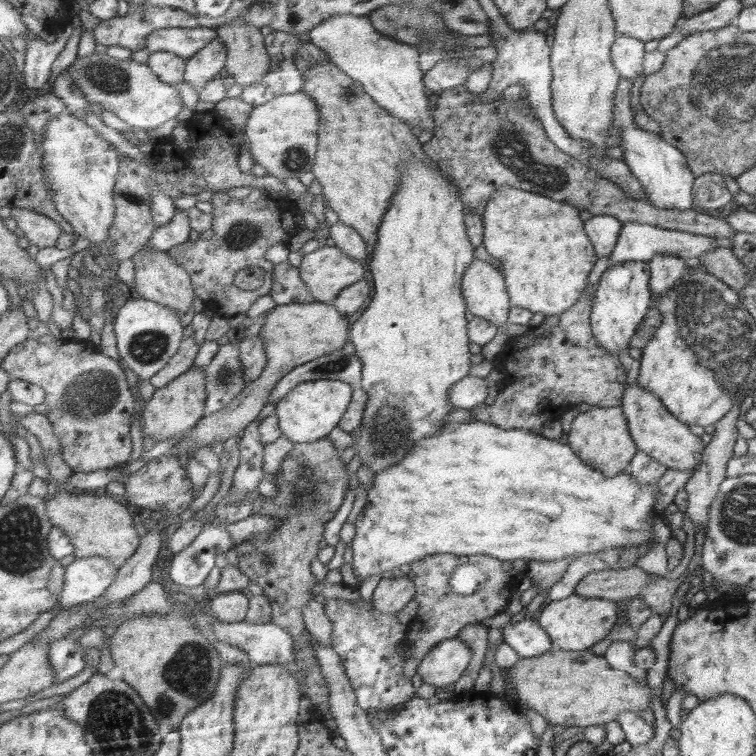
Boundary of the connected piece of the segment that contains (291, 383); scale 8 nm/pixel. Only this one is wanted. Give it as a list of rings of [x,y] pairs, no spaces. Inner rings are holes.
[[[349,339],[341,350],[317,357],[311,362],[306,362],[291,372],[288,372],[278,383],[272,392],[264,414],[273,410],[281,399],[285,398],[291,390],[301,382],[316,380],[342,380],[353,387],[361,387],[364,372],[364,362],[356,353],[354,342]]]

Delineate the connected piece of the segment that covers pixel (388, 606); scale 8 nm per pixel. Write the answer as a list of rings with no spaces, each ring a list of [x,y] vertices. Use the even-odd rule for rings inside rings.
[[[407,575],[381,578],[373,592],[373,602],[377,610],[385,614],[401,612],[416,597],[416,584]]]

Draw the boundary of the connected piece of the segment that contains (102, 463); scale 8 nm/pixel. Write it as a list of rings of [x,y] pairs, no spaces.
[[[29,338],[7,353],[2,368],[13,379],[42,386],[49,407],[43,414],[53,423],[63,443],[63,460],[74,473],[113,469],[131,460],[135,401],[118,360],[102,354],[89,340],[41,343]]]

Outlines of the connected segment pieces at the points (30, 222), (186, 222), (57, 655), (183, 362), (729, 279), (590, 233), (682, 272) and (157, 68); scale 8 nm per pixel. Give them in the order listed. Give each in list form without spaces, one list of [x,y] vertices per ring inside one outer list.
[[[23,208],[13,209],[11,217],[19,223],[27,240],[39,249],[54,247],[61,236],[62,226],[53,218]]]
[[[179,210],[169,224],[156,227],[156,232],[145,249],[168,252],[171,248],[177,248],[191,238],[193,230],[190,224],[189,212]]]
[[[70,637],[55,640],[50,644],[48,651],[58,682],[65,682],[67,678],[77,676],[85,670],[85,666],[88,666],[85,650],[78,644],[77,639]]]
[[[193,336],[184,338],[177,354],[171,358],[168,365],[160,370],[150,382],[156,389],[167,386],[177,377],[188,372],[196,364],[197,355],[200,353],[200,344]]]
[[[715,247],[712,251],[698,256],[698,259],[707,273],[735,292],[748,281],[748,268],[743,266],[728,248]]]
[[[593,215],[582,223],[596,258],[607,257],[614,247],[622,223],[606,215]]]
[[[654,254],[648,265],[648,287],[653,297],[664,295],[674,284],[684,281],[693,270],[683,263],[683,258],[672,254]]]
[[[154,52],[149,54],[148,66],[159,79],[173,87],[185,82],[187,59],[171,52]]]

